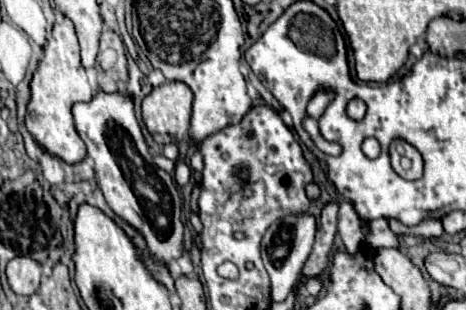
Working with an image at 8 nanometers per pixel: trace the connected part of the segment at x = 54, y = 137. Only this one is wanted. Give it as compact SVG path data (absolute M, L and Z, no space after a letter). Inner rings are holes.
M59 16L51 36L47 38L47 44L43 46L43 58L39 60L37 70L31 78L31 98L29 98L27 116L25 116L27 130L49 154L59 156L69 164L83 160L85 144L75 130L71 106L75 102L87 102L91 100L91 96L93 96L93 90L89 86L85 68L81 66L79 42L75 36L73 22L69 22L69 18L65 16Z

